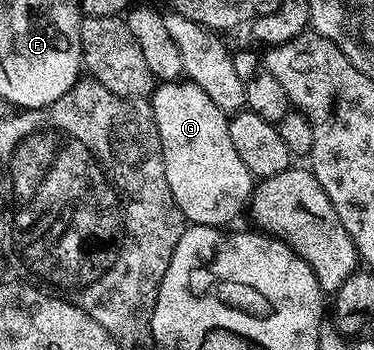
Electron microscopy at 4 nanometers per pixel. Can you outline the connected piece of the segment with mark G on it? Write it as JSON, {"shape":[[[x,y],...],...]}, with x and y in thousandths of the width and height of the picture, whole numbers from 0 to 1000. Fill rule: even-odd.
{"shape":[[[500,226],[420,240],[401,269],[412,340],[433,409],[433,443],[444,477],[444,523],[455,523],[455,557],[487,603],[495,634],[516,643],[607,646],[674,571],[679,509],[674,491],[636,454],[626,409],[615,409],[612,337],[519,234]]]}

